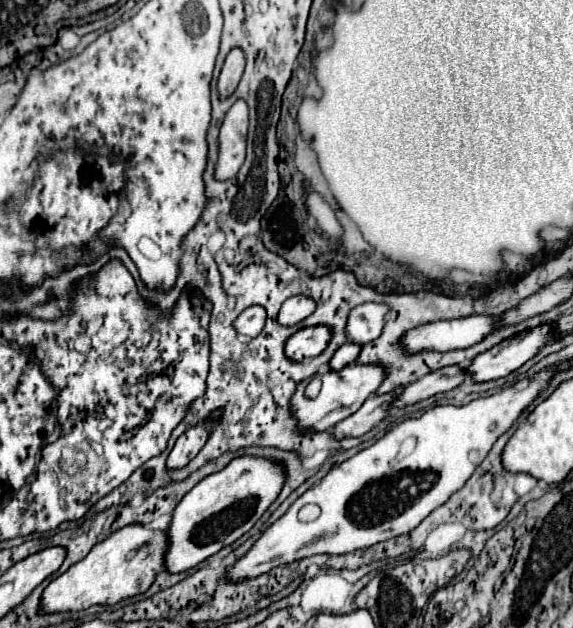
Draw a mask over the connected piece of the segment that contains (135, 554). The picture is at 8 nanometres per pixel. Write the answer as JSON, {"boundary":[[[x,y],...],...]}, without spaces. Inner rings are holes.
{"boundary":[[[125,526],[99,542],[81,562],[73,564],[65,574],[57,576],[43,592],[41,612],[85,610],[93,604],[117,604],[119,600],[147,592],[157,574],[165,566],[165,550],[169,536],[165,530],[149,530],[145,526]],[[139,580],[141,586],[139,586]]]}

